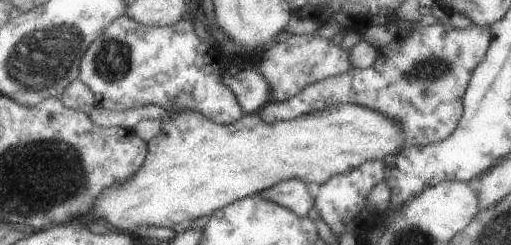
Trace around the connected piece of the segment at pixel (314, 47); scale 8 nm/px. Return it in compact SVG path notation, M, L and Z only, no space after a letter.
M290 34L285 41L275 43L269 49L261 52L259 56L261 62L255 69L261 73L261 77L269 85L270 102L289 99L307 85L311 85L325 77L349 71L352 68L345 49L341 49L338 44L331 43L330 40L314 34Z

